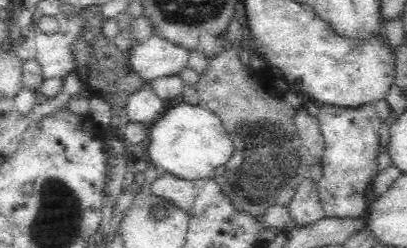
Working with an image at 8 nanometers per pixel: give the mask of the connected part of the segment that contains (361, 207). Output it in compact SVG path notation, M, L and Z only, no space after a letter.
M379 101L361 109L349 109L324 104L312 113L318 119L327 147L319 163L323 175L319 180L321 201L327 217L358 218L365 214L369 198L365 197L365 185L375 177L376 145L378 129L383 118L391 113L391 104Z

